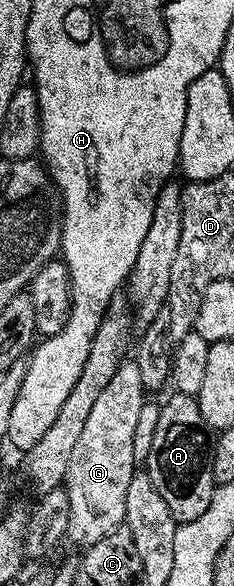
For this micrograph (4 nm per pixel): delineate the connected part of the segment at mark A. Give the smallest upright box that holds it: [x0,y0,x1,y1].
[144,392,216,524]

